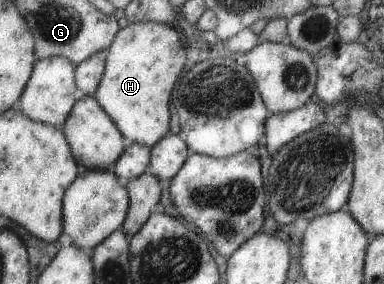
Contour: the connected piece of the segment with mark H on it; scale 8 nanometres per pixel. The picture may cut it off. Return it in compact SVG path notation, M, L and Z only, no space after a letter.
M141 21L120 28L107 48L104 71L92 92L119 132L151 148L169 132L169 96L186 61L176 25Z

